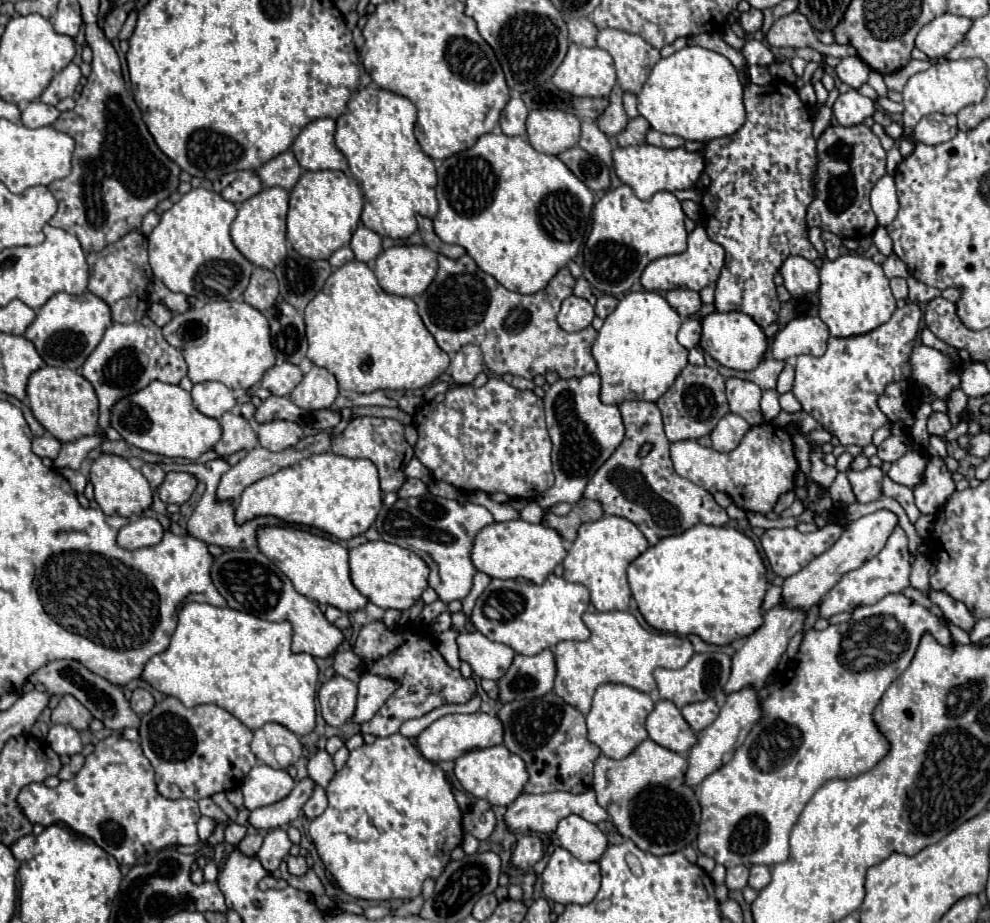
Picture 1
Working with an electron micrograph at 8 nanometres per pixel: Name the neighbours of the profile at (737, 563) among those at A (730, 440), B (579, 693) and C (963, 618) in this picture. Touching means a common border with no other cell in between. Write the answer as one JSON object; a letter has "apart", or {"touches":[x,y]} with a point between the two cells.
{"A":"apart","B":{"touches":[668,633]},"C":"apart"}

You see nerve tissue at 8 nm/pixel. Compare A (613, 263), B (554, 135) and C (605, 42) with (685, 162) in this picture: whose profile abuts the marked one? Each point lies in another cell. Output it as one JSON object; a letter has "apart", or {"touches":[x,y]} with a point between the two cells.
{"A":{"touches":[645,199]},"B":"apart","C":"apart"}

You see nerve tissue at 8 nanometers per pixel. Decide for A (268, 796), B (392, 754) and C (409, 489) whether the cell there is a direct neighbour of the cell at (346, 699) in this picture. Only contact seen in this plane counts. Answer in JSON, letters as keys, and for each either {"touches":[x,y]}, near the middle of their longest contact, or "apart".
{"A":"apart","B":"apart","C":"apart"}

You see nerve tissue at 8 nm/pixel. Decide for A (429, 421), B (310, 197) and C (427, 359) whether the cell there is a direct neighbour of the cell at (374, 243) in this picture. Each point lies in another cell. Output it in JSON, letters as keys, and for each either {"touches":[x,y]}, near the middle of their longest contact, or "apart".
{"A":"apart","B":{"touches":[352,233]},"C":{"touches":[361,261]}}

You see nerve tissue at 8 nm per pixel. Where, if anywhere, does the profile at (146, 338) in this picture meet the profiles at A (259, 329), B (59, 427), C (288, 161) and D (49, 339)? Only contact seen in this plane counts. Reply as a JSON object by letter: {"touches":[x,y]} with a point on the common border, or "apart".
{"A":{"touches":[178,347]},"B":{"touches":[94,393]},"C":"apart","D":{"touches":[95,347]}}

